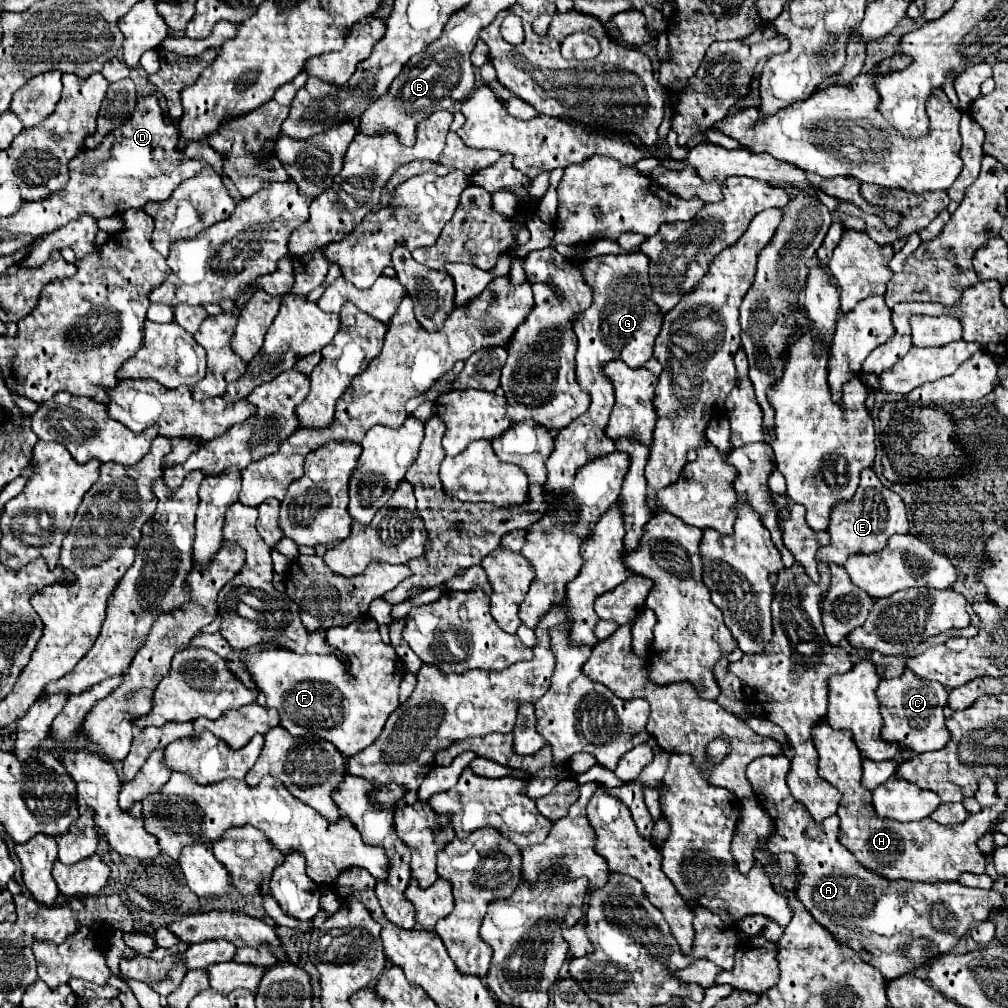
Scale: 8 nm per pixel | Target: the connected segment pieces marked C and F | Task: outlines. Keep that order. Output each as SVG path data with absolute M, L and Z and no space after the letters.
M905 669L905 673L897 679L881 679L875 695L881 707L881 737L885 741L899 741L905 749L913 749L915 753L943 749L943 745L949 741L949 731L945 727L943 715L947 689L943 689L943 685L937 681L923 681L915 677L911 669Z
M371 615L357 617L347 627L327 629L327 643L349 657L349 667L345 667L335 655L297 655L287 649L271 649L253 655L243 653L241 661L251 681L259 691L265 693L267 707L279 711L281 727L285 727L291 735L311 735L325 739L333 743L345 757L353 757L379 737L389 715L399 707L399 683L405 675L405 669L395 649L381 641L379 625Z

